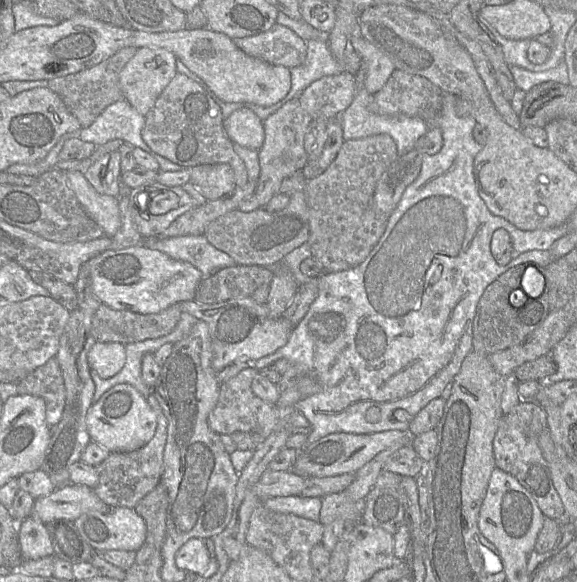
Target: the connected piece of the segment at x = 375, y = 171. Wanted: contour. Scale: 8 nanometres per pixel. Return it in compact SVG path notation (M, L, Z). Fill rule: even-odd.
M388 134L350 139L344 141L336 158L323 174L308 180L310 235L307 242L312 257L321 264L323 273L337 273L358 266L368 257L383 236L389 216L377 209L374 192L383 173L397 158L397 145Z

